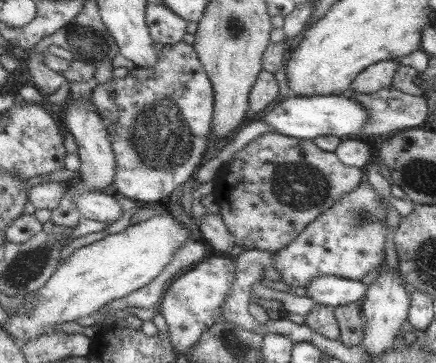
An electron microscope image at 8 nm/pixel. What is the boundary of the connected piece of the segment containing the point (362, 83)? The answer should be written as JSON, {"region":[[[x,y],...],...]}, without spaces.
{"region":[[[386,60],[382,63],[374,64],[373,67],[366,68],[351,83],[353,92],[372,93],[391,87],[395,69],[400,66],[400,60]]]}

